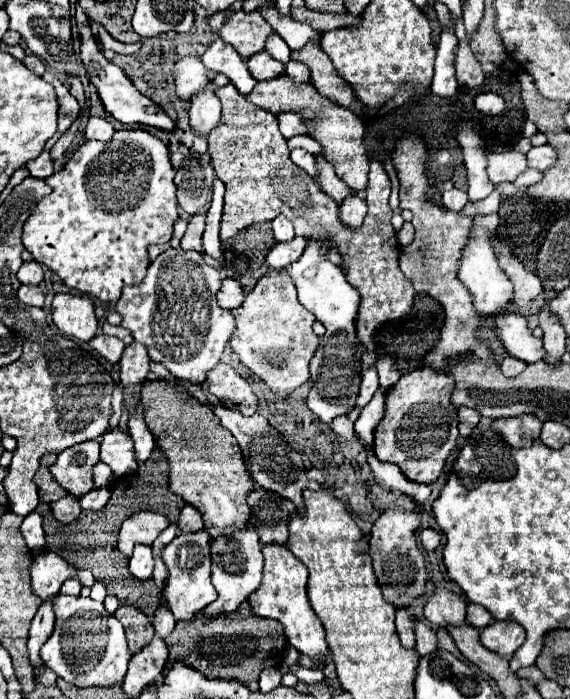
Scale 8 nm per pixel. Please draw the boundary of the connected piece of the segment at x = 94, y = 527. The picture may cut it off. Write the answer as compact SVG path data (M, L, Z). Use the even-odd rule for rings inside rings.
M154 448L148 462L142 462L132 476L122 476L110 484L110 500L102 510L98 510L98 512L82 510L80 518L76 518L70 524L56 522L52 518L50 506L46 502L40 502L36 512L44 518L44 532L46 532L46 540L48 540L48 550L60 554L74 568L90 570L94 574L94 578L98 578L106 584L108 594L116 596L120 604L132 604L132 606L140 608L146 616L154 616L154 612L158 608L158 590L152 580L148 580L148 584L146 584L146 582L136 580L128 572L128 558L124 554L120 554L120 550L116 548L118 528L128 516L132 516L134 512L140 512L140 510L160 512L172 524L176 524L182 506L184 506L184 500L180 496L172 494L168 488L166 460L162 458L162 452L158 448Z

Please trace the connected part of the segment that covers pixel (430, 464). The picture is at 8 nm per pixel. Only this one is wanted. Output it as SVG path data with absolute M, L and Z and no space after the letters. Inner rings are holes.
M416 368L408 374L404 374L398 380L398 384L394 384L388 390L388 396L386 396L386 414L374 432L376 458L382 462L396 464L400 470L404 470L404 476L408 476L408 480L414 480L418 484L432 484L434 480L438 480L438 476L442 474L442 468L446 464L446 458L448 458L450 450L456 446L456 438L458 438L458 428L456 428L458 426L458 418L456 418L458 408L452 406L452 402L450 402L452 390L454 390L454 380L448 374L436 374L430 368Z

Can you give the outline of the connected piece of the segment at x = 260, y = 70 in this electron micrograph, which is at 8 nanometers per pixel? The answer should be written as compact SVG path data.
M258 52L254 56L250 56L246 60L246 66L250 70L250 74L258 80L258 82L264 82L264 80L272 80L276 76L280 76L284 72L284 64L274 60L270 54L266 52Z

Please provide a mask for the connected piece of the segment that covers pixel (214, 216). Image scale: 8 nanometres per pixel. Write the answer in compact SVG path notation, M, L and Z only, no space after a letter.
M214 178L214 186L212 186L212 204L210 210L206 214L206 230L204 230L204 238L202 238L202 246L204 252L210 254L212 258L222 256L222 242L220 242L220 216L222 216L222 202L224 202L224 184L222 180Z

